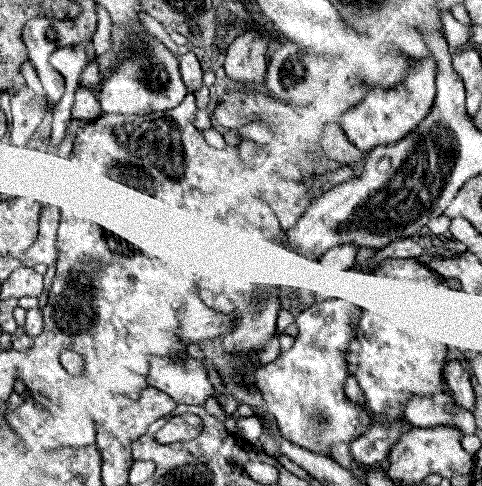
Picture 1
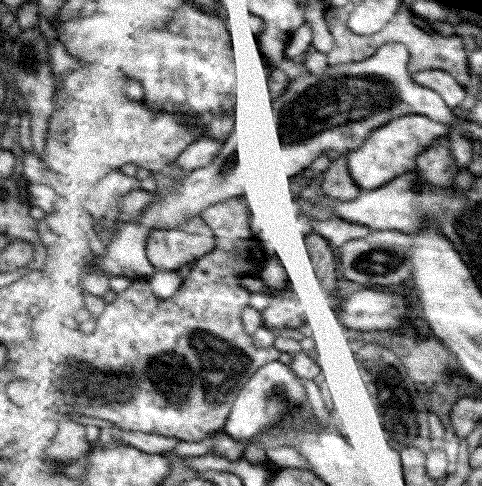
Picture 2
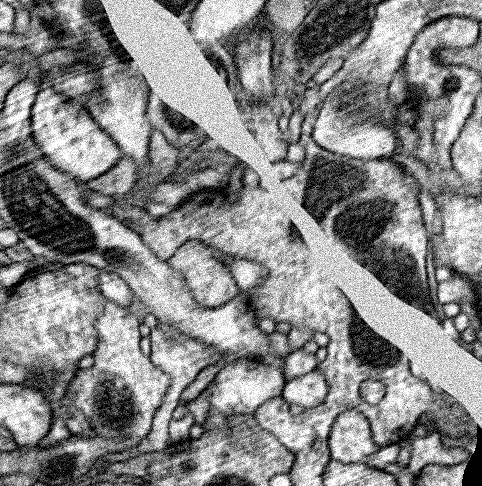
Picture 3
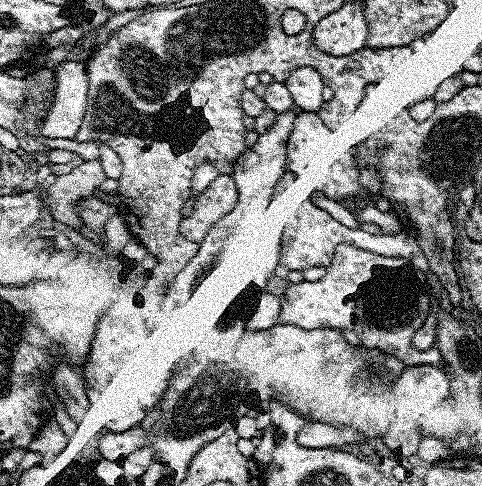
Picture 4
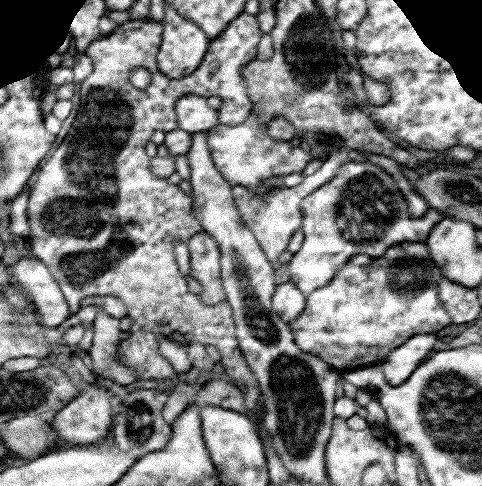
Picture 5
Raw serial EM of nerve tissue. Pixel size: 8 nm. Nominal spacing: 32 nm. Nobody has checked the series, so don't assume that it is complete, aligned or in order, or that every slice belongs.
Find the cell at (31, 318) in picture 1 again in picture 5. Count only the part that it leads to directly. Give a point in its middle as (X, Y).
(84, 64)

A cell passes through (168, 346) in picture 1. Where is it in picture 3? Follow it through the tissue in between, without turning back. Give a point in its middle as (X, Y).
(279, 345)

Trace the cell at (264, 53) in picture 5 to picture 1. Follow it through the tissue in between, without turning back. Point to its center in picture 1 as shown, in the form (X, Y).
(141, 470)

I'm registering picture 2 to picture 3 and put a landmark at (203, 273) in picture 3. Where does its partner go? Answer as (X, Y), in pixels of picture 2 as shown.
(179, 246)

